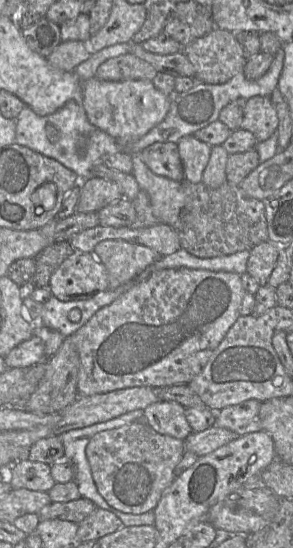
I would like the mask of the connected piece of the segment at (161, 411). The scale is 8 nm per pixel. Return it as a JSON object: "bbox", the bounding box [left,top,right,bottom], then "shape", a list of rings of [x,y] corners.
{"bbox":[144,401,193,440],"shape":[[[158,401],[144,409],[144,421],[160,434],[185,440],[193,432],[185,416],[185,409],[177,402]]]}

